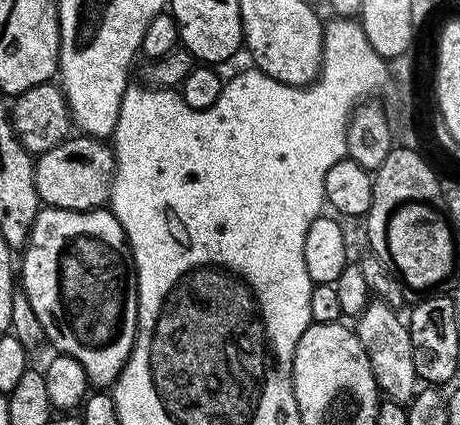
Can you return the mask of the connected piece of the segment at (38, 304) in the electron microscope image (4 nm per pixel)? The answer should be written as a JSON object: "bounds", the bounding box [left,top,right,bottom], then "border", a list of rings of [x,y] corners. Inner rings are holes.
{"bounds":[19,207,137,386],"border":[[[42,207],[37,213],[33,229],[29,235],[28,247],[24,249],[21,264],[19,260],[19,288],[29,300],[30,308],[46,331],[46,338],[57,347],[62,356],[73,356],[82,364],[88,376],[88,383],[93,386],[109,386],[120,376],[129,355],[133,353],[137,337],[137,268],[133,265],[133,251],[129,249],[129,239],[125,236],[123,226],[109,210],[94,210],[92,212],[76,212],[62,208]]]}

